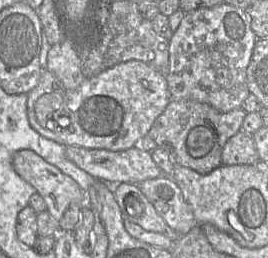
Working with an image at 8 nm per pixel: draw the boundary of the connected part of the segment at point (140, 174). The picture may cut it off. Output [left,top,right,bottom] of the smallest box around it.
[65,145,166,185]

